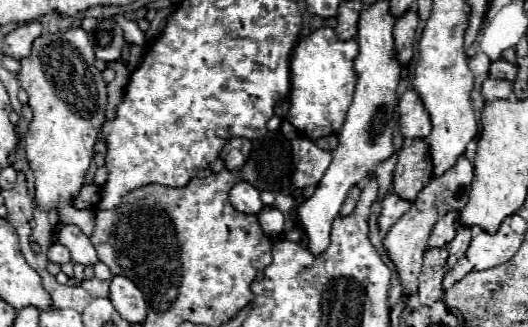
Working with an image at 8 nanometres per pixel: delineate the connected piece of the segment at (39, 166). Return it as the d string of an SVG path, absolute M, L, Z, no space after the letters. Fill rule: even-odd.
M81 27L67 29L61 35L41 35L33 43L31 55L21 59L19 81L29 93L29 105L33 109L33 119L25 133L25 153L35 175L37 209L55 209L61 223L77 225L85 235L91 235L95 213L73 205L73 197L81 191L85 173L93 161L93 147L105 123L107 109L107 83L95 67L89 35Z

